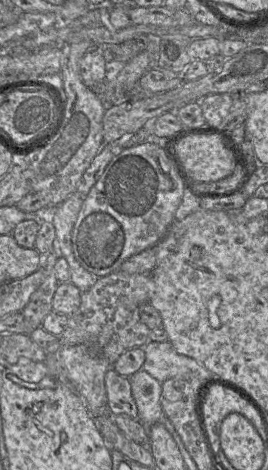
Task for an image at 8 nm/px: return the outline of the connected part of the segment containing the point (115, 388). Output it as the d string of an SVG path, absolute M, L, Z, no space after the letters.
M111 367L105 374L105 387L113 415L125 414L137 418L138 410L128 377L121 376Z

